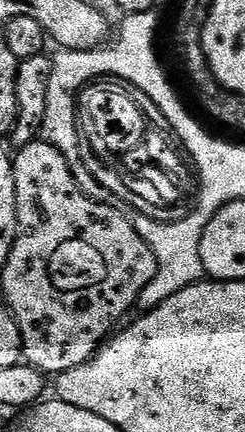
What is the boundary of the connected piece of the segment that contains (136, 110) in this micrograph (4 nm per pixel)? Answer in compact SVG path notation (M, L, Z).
M112 72L109 81L97 81L85 79L81 85L75 85L75 97L73 97L73 113L77 115L77 125L85 129L73 131L75 139L75 157L86 161L93 143L99 147L99 161L111 147L121 147L121 141L129 141L127 137L133 137L133 143L137 143L145 135L145 127L151 119L163 115L163 111L142 91L131 79L119 73Z

